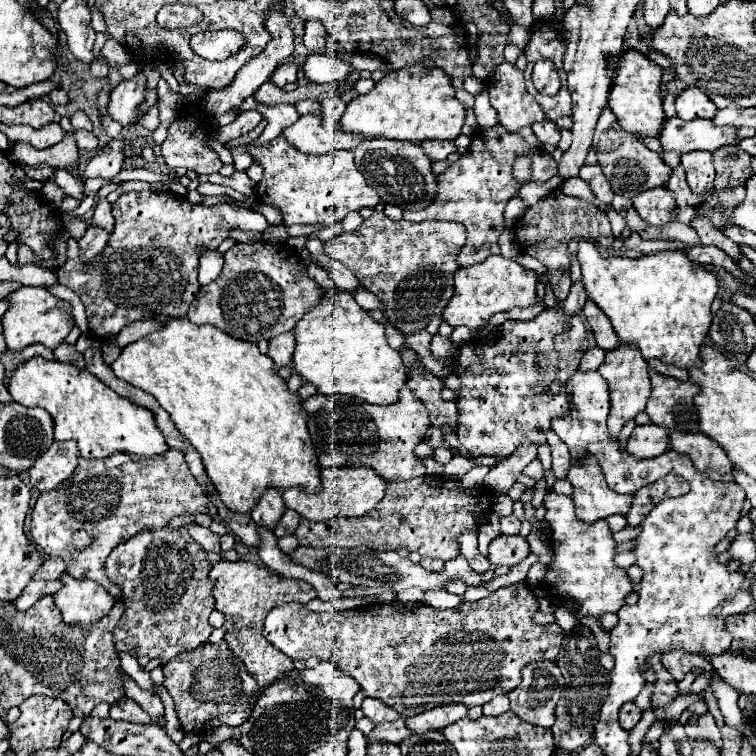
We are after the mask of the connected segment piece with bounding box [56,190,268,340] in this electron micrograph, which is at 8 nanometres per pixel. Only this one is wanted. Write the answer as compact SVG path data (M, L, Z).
M128 192L122 194L112 204L112 214L116 218L114 232L98 260L94 264L86 266L78 260L78 242L74 238L68 240L68 252L66 252L66 264L56 268L58 282L70 290L74 290L88 316L90 332L98 338L106 340L106 336L114 336L120 332L122 326L144 320L144 318L172 318L172 316L184 316L188 312L190 302L200 290L200 284L196 280L198 276L198 256L194 252L194 246L206 246L208 249L217 249L222 240L228 238L230 228L240 230L252 230L252 232L266 232L268 222L260 212L254 210L236 210L228 202L216 204L216 206L200 206L190 204L186 198L178 194L164 194L164 192Z

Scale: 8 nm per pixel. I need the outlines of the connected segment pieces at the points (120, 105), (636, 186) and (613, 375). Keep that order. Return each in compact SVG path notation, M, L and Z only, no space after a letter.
M142 74L134 76L132 80L122 80L110 94L108 114L118 124L132 126L144 114L140 104L144 102L146 94L146 78Z
M604 108L600 118L598 118L598 124L596 124L596 132L594 132L594 142L592 142L592 150L596 152L598 156L598 164L602 166L602 172L604 176L608 178L608 182L612 184L612 190L616 194L622 194L622 196L636 196L638 192L646 190L646 188L656 188L656 186L664 186L670 178L670 166L666 166L662 162L662 158L648 150L640 138L632 132L626 132L616 116L612 114L610 108Z
M620 346L614 352L606 352L604 364L598 368L600 376L608 382L610 388L610 414L608 414L608 432L612 438L620 440L620 430L628 420L634 420L638 412L646 408L650 398L650 378L648 378L648 364L634 346Z

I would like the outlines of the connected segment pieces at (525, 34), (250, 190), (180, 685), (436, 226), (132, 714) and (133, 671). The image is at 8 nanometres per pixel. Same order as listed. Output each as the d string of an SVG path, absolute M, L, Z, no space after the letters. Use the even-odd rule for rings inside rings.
M514 24L511 27L511 30L508 33L508 43L518 46L520 50L524 50L526 44L528 44L528 40L530 40L530 32L528 32L526 26L518 26L518 24Z
M237 171L230 177L222 177L219 173L208 175L208 181L212 184L230 187L245 196L255 194L255 183L246 175L246 171Z
M226 640L212 644L200 644L190 652L182 652L164 666L166 688L176 704L176 714L184 732L204 734L210 728L228 724L240 726L250 718L250 710L258 698L258 684L246 670L240 658L236 658Z
M376 210L370 218L362 222L362 226L354 232L342 232L330 242L326 242L326 254L346 268L350 268L362 286L376 294L384 304L384 316L394 320L394 326L404 334L420 332L428 326L430 318L442 314L450 300L452 292L452 276L458 270L456 254L466 242L466 228L458 222L442 222L442 220L426 220L426 222L394 222L382 210Z
M122 698L120 702L112 704L110 708L110 718L112 720L124 720L124 722L134 722L134 724L156 724L162 726L162 718L152 718L148 712L144 712L134 700Z
M118 652L118 658L120 658L120 668L122 668L128 676L132 676L132 678L134 678L140 686L144 686L148 692L154 690L154 684L152 684L152 680L150 680L150 674L146 674L146 672L142 670L142 666L138 664L136 658L130 658L130 654L124 654L124 652Z

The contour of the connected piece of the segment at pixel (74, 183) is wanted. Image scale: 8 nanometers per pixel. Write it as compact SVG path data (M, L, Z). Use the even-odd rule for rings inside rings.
M56 168L54 170L54 178L52 178L68 196L74 196L74 198L82 198L82 192L84 192L84 180L80 178L74 178L70 172L62 170L62 168Z

